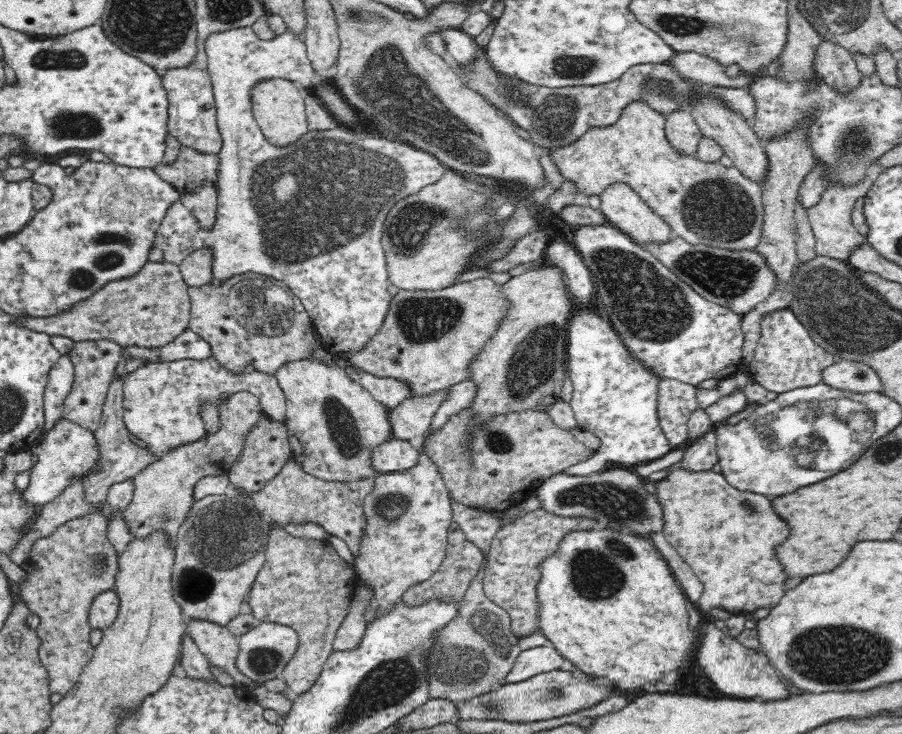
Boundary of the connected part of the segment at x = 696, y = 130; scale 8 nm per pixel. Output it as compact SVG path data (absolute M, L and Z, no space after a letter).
M690 109L676 110L666 115L666 137L674 148L686 155L695 154L699 140L703 137L700 127Z

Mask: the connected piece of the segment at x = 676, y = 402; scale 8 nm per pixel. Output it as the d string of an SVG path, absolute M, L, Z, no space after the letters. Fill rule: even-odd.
M661 379L658 390L660 425L674 448L689 442L689 416L698 408L696 387L676 379Z

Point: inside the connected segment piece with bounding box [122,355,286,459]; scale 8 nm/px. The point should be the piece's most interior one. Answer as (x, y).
(162, 401)

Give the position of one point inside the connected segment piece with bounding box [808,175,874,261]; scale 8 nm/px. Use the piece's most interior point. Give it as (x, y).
(830, 218)

